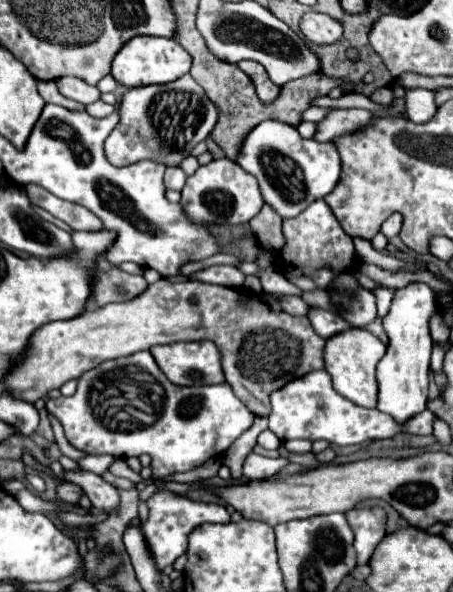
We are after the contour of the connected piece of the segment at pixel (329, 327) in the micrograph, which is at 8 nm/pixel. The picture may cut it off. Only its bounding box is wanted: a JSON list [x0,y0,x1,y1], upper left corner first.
[308,307,350,339]

